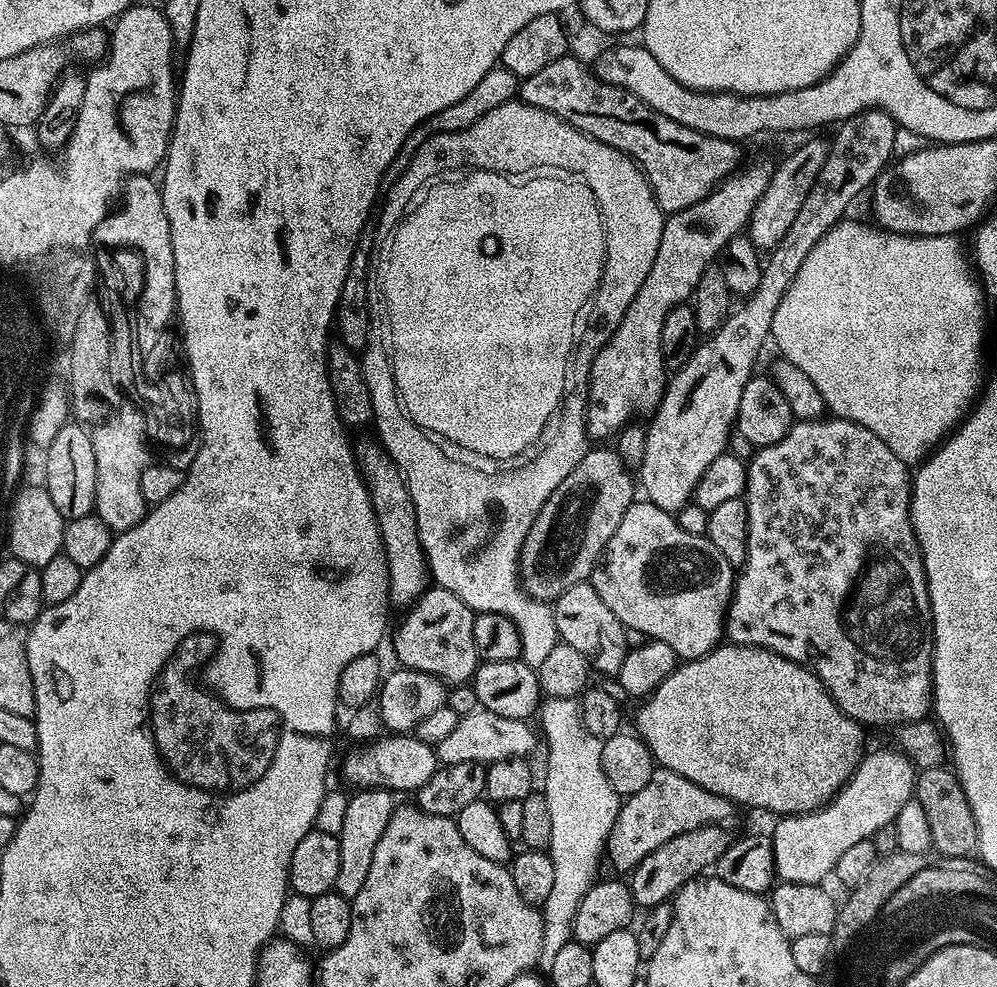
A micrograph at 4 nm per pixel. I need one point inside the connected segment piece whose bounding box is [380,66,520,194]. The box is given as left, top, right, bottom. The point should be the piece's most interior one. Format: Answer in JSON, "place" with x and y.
{"place":[500,86]}

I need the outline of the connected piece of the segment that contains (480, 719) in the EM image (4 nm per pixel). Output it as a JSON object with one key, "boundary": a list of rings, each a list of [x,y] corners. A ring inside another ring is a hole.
{"boundary":[[[477,710],[460,718],[458,726],[454,726],[440,744],[435,745],[436,759],[441,765],[454,762],[478,762],[485,766],[519,756],[531,757],[531,752],[538,744],[538,732],[531,728],[528,720],[518,718],[502,718],[502,714]]]}

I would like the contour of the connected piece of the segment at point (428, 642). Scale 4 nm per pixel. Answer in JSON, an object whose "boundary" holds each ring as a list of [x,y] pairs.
{"boundary":[[[429,587],[407,609],[404,621],[396,628],[392,648],[396,651],[396,664],[401,668],[422,670],[455,686],[471,681],[478,667],[474,646],[474,613],[450,590]]]}

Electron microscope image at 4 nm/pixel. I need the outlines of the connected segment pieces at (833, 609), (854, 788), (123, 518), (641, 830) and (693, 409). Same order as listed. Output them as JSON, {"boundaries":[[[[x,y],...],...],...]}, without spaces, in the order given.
{"boundaries":[[[[839,418],[796,420],[786,435],[778,438],[778,442],[757,447],[753,452],[756,453],[752,461],[749,459],[746,464],[748,479],[742,497],[748,508],[748,549],[734,580],[732,599],[728,602],[724,617],[724,636],[734,644],[769,648],[782,658],[808,668],[824,683],[824,689],[832,696],[834,703],[862,726],[873,724],[876,728],[891,729],[925,719],[932,707],[932,611],[924,563],[910,522],[912,479],[909,465],[902,463],[894,450],[878,438],[878,434],[866,430],[866,426],[858,426],[858,422]]],[[[889,748],[881,752],[869,751],[828,804],[823,804],[815,812],[801,812],[775,821],[776,829],[771,829],[770,835],[776,875],[783,883],[824,882],[827,876],[835,873],[838,858],[842,858],[850,846],[872,840],[876,832],[889,827],[895,821],[898,810],[913,799],[918,769],[898,750]]],[[[121,407],[106,420],[91,429],[94,446],[94,466],[96,467],[96,507],[95,515],[106,522],[113,533],[130,530],[140,523],[146,505],[142,498],[142,470],[150,462],[148,444],[144,441],[144,416],[136,408]]],[[[657,767],[653,771],[650,782],[646,782],[646,786],[642,786],[642,790],[638,790],[638,794],[627,797],[621,803],[618,818],[614,818],[614,826],[608,835],[607,863],[609,860],[618,871],[625,872],[625,874],[631,873],[650,853],[658,850],[658,846],[662,846],[662,842],[670,842],[670,838],[678,838],[678,834],[705,828],[711,824],[727,825],[732,811],[734,811],[734,805],[731,800],[690,782],[690,778],[682,778],[682,774],[674,774],[674,770]]],[[[865,108],[863,112],[854,114],[835,129],[836,137],[830,140],[826,162],[822,162],[822,170],[814,186],[810,186],[810,194],[806,194],[806,202],[802,202],[802,210],[798,210],[790,230],[786,230],[786,234],[782,234],[780,241],[767,253],[760,269],[760,281],[752,295],[741,303],[744,304],[741,308],[739,305],[729,312],[728,319],[719,330],[701,339],[690,362],[671,373],[670,379],[665,383],[660,405],[651,413],[652,425],[649,423],[646,428],[646,454],[638,466],[638,484],[639,487],[640,484],[644,487],[643,495],[648,503],[673,514],[685,508],[695,497],[698,482],[706,474],[706,470],[710,470],[714,458],[718,458],[729,447],[728,435],[734,432],[738,406],[742,402],[742,390],[746,390],[746,382],[753,379],[755,372],[752,371],[756,368],[756,359],[759,358],[764,343],[769,343],[774,310],[778,310],[778,302],[782,302],[786,290],[790,290],[790,282],[794,282],[798,270],[802,270],[806,254],[814,250],[816,243],[835,224],[849,215],[848,207],[852,200],[858,199],[863,192],[867,193],[881,172],[888,167],[894,156],[897,127],[891,113],[884,112],[881,108]]]]}

